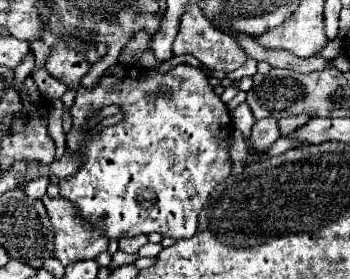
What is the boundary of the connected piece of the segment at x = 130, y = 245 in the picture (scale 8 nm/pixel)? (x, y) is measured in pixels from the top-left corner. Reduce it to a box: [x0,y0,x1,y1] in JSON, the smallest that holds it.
[119,234,147,254]

